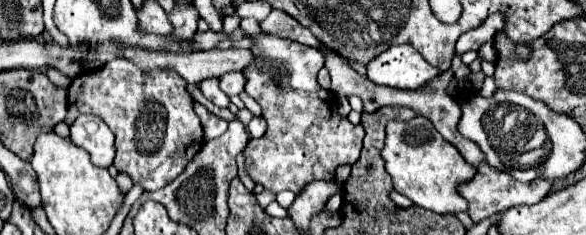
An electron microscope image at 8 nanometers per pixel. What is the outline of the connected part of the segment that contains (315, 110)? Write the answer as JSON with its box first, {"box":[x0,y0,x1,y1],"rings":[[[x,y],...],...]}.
{"box":[227,27,365,195],"rings":[[[241,27],[227,35],[227,39],[251,37],[251,53],[255,61],[241,73],[245,75],[245,91],[263,107],[267,131],[260,138],[251,139],[245,147],[245,173],[267,191],[293,191],[299,195],[311,181],[333,181],[339,165],[353,165],[361,153],[365,129],[361,125],[341,119],[333,93],[317,91],[317,73],[323,67],[323,55],[315,47],[301,45],[291,39],[275,35],[247,35]]]}

